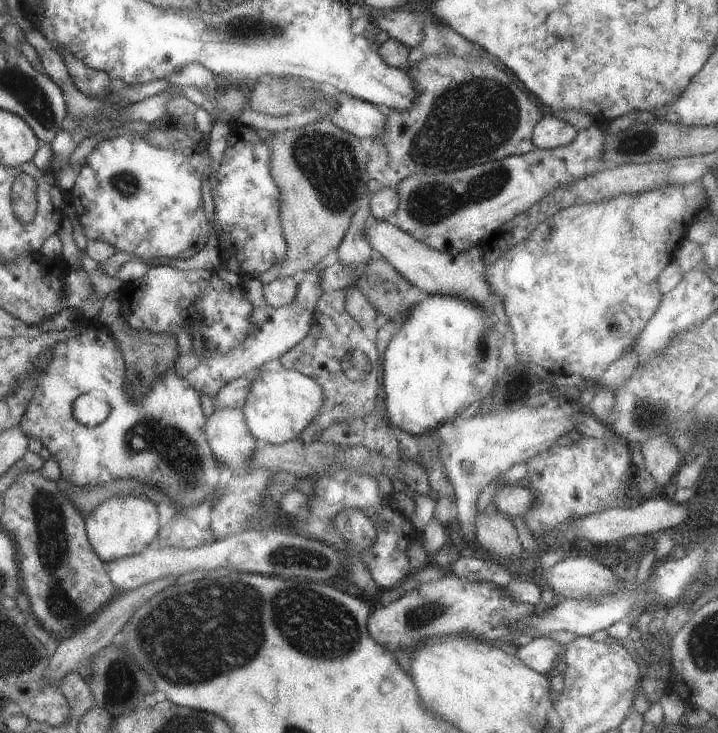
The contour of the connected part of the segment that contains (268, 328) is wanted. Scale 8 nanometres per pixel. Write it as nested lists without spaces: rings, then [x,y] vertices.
[[[336,250],[327,252],[313,268],[308,271],[301,283],[297,285],[295,298],[287,303],[287,306],[270,307],[267,303],[265,306],[253,306],[251,314],[249,314],[249,322],[251,322],[251,332],[247,334],[247,338],[243,342],[239,342],[237,346],[231,348],[231,352],[225,354],[217,354],[215,350],[207,348],[203,345],[199,356],[195,354],[195,350],[178,353],[172,369],[177,376],[186,378],[189,386],[197,391],[197,394],[206,395],[213,399],[218,390],[223,388],[224,384],[245,375],[251,370],[259,368],[261,364],[271,359],[277,359],[286,350],[295,346],[307,332],[311,326],[311,317],[315,312],[315,302],[321,296],[321,286],[319,286],[319,272],[321,270],[333,267],[337,261]]]

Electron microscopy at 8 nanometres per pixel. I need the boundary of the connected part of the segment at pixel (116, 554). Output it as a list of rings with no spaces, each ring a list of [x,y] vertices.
[[[113,495],[103,500],[84,518],[85,534],[91,550],[102,563],[139,554],[157,534],[157,506],[141,496]]]

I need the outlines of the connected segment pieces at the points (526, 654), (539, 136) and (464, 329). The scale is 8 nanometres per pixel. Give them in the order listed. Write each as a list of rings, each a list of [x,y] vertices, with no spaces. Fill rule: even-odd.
[[[550,637],[532,639],[527,644],[516,649],[517,658],[523,666],[533,672],[548,675],[558,657],[561,656],[564,644],[552,640]]]
[[[543,115],[531,130],[531,142],[538,149],[557,148],[569,144],[576,135],[567,121],[554,115]]]
[[[445,294],[424,295],[414,303],[407,320],[399,330],[392,334],[381,360],[381,384],[385,420],[409,434],[422,434],[431,428],[439,428],[457,416],[457,411],[485,398],[495,384],[495,376],[500,372],[497,354],[500,349],[501,335],[493,331],[491,324],[496,321],[493,314],[481,310],[473,302],[457,296]]]

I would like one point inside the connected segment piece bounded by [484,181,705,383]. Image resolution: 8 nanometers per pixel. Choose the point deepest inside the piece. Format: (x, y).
(577, 291)

